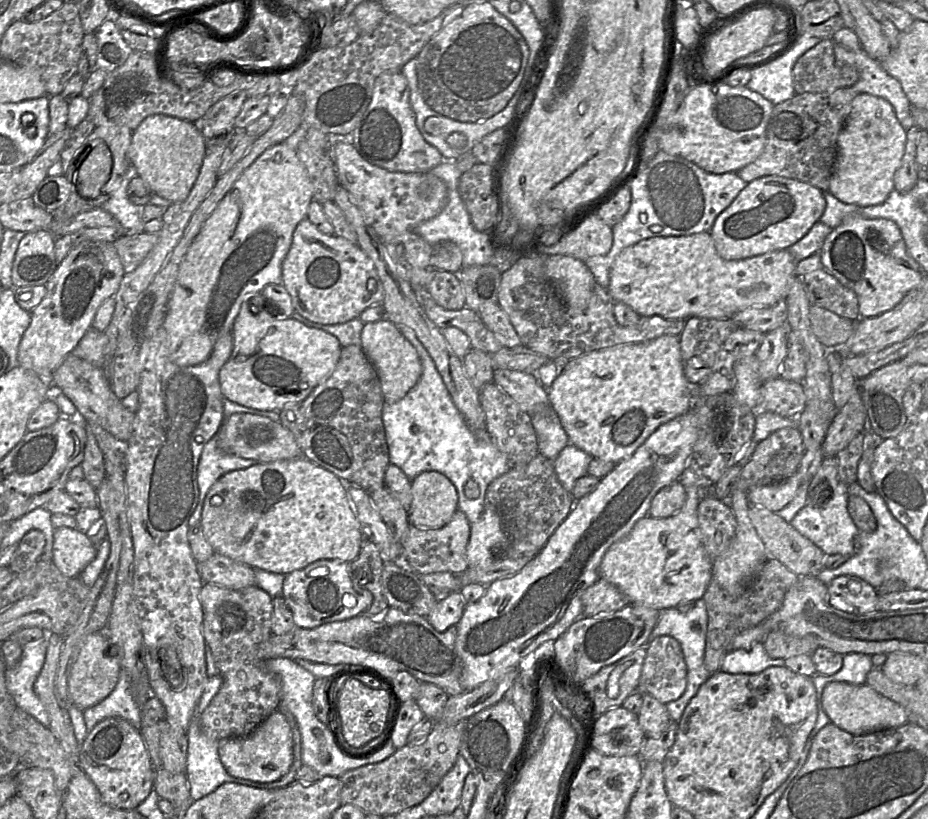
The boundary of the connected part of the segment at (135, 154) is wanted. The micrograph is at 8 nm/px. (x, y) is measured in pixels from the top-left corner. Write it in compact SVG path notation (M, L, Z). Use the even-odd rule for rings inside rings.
M152 115L132 132L128 160L136 175L149 185L152 193L169 203L177 203L188 196L199 174L205 152L204 137L193 122L166 115Z

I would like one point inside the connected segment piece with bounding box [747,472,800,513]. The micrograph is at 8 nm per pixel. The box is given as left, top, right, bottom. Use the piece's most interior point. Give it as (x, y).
(774, 497)

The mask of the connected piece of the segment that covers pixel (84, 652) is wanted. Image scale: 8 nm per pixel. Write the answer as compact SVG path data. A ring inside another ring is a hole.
M104 633L90 634L69 672L67 690L70 704L84 711L103 701L114 690L119 673L120 665L116 648L110 645Z

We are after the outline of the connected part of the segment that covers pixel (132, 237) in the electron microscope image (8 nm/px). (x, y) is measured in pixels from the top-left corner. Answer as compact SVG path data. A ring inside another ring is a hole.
M145 232L124 234L113 244L120 257L125 273L133 271L140 265L158 241L158 234Z

